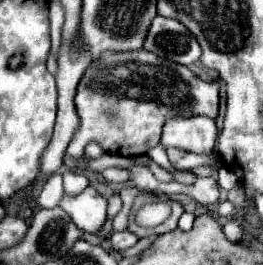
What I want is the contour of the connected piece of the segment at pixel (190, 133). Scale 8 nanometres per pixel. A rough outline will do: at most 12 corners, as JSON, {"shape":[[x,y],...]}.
{"shape":[[210,117],[174,119],[162,145],[212,151],[216,123]]}

